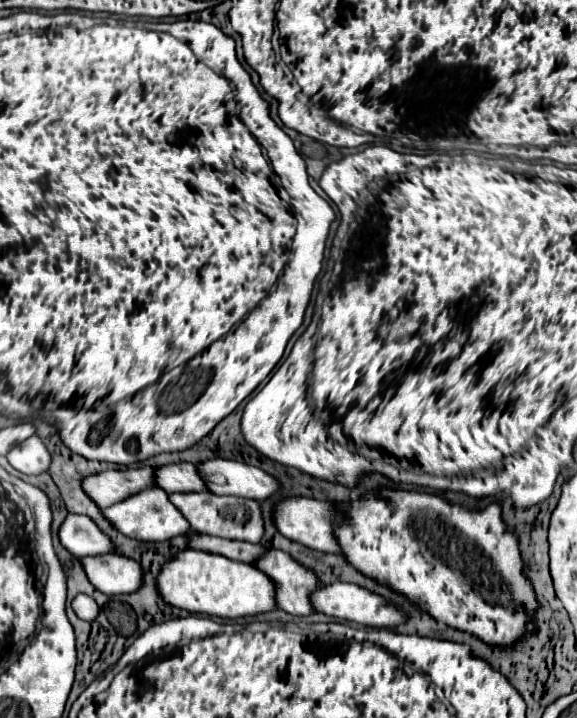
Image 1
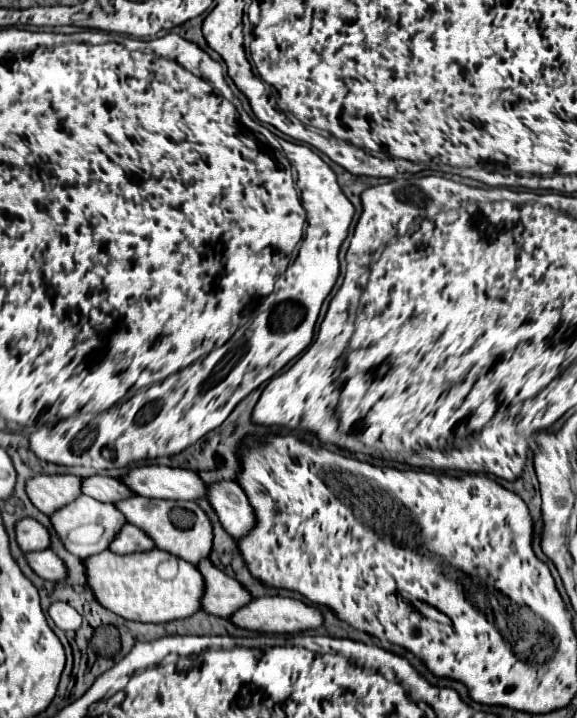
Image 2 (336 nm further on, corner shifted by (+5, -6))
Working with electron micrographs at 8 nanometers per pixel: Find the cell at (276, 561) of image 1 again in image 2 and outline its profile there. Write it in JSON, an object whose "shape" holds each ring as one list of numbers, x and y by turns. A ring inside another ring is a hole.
{"shape":[[203,558,197,564,197,568,205,578,205,598,203,598,205,612,221,618,231,618,233,612,251,602,253,598,251,592,241,582,219,570,209,558]]}

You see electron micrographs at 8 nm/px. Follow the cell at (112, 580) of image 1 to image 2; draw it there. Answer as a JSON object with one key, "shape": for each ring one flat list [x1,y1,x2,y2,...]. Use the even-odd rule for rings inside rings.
{"shape":[[53,550,29,552,27,554,27,562,45,580,59,582,59,580,67,578,67,566,65,566,65,562]]}

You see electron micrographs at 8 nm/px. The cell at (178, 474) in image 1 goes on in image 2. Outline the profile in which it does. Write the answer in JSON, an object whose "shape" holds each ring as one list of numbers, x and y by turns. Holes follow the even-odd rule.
{"shape":[[91,476,83,480,83,494,89,494,91,498,97,498,101,502,119,502,131,498,133,490,129,490,129,486,123,484,119,478]]}

